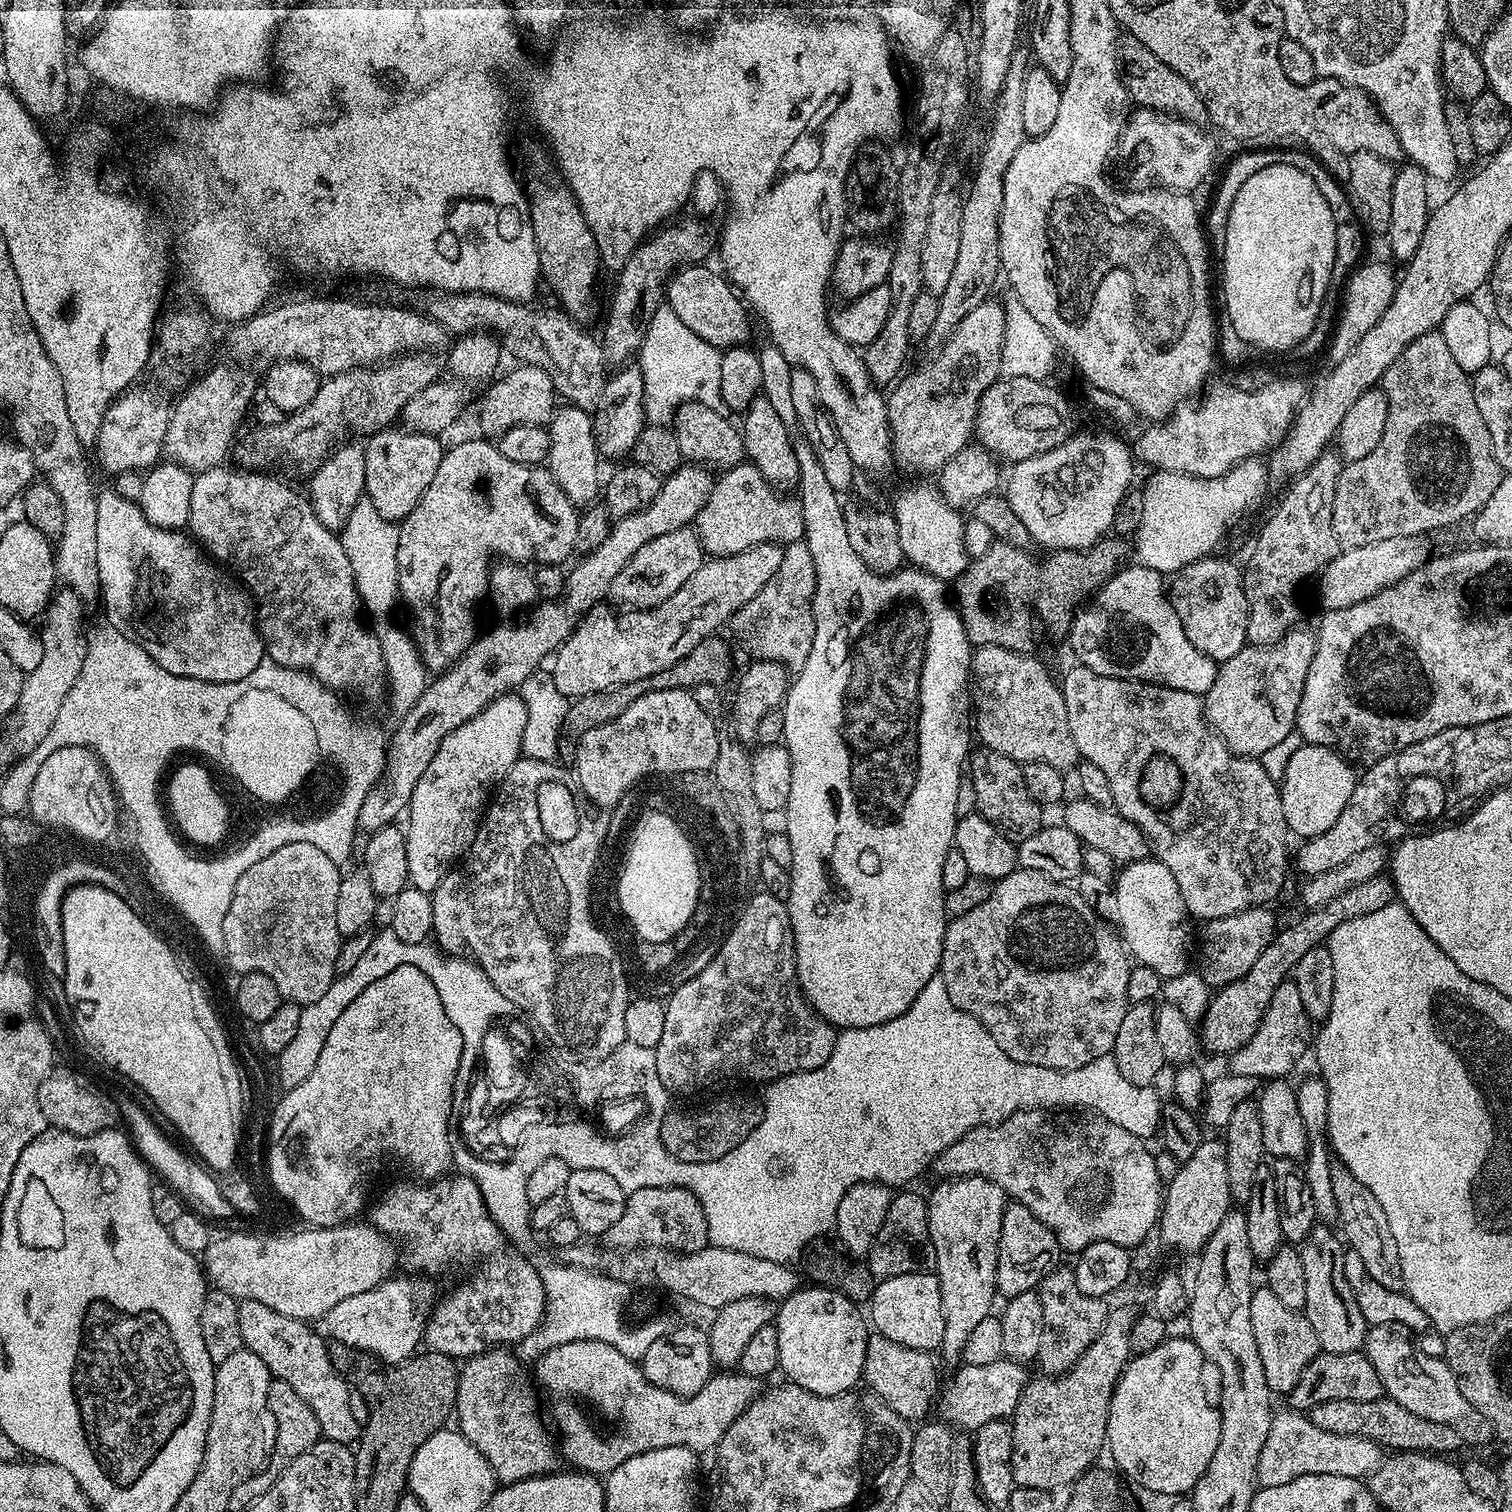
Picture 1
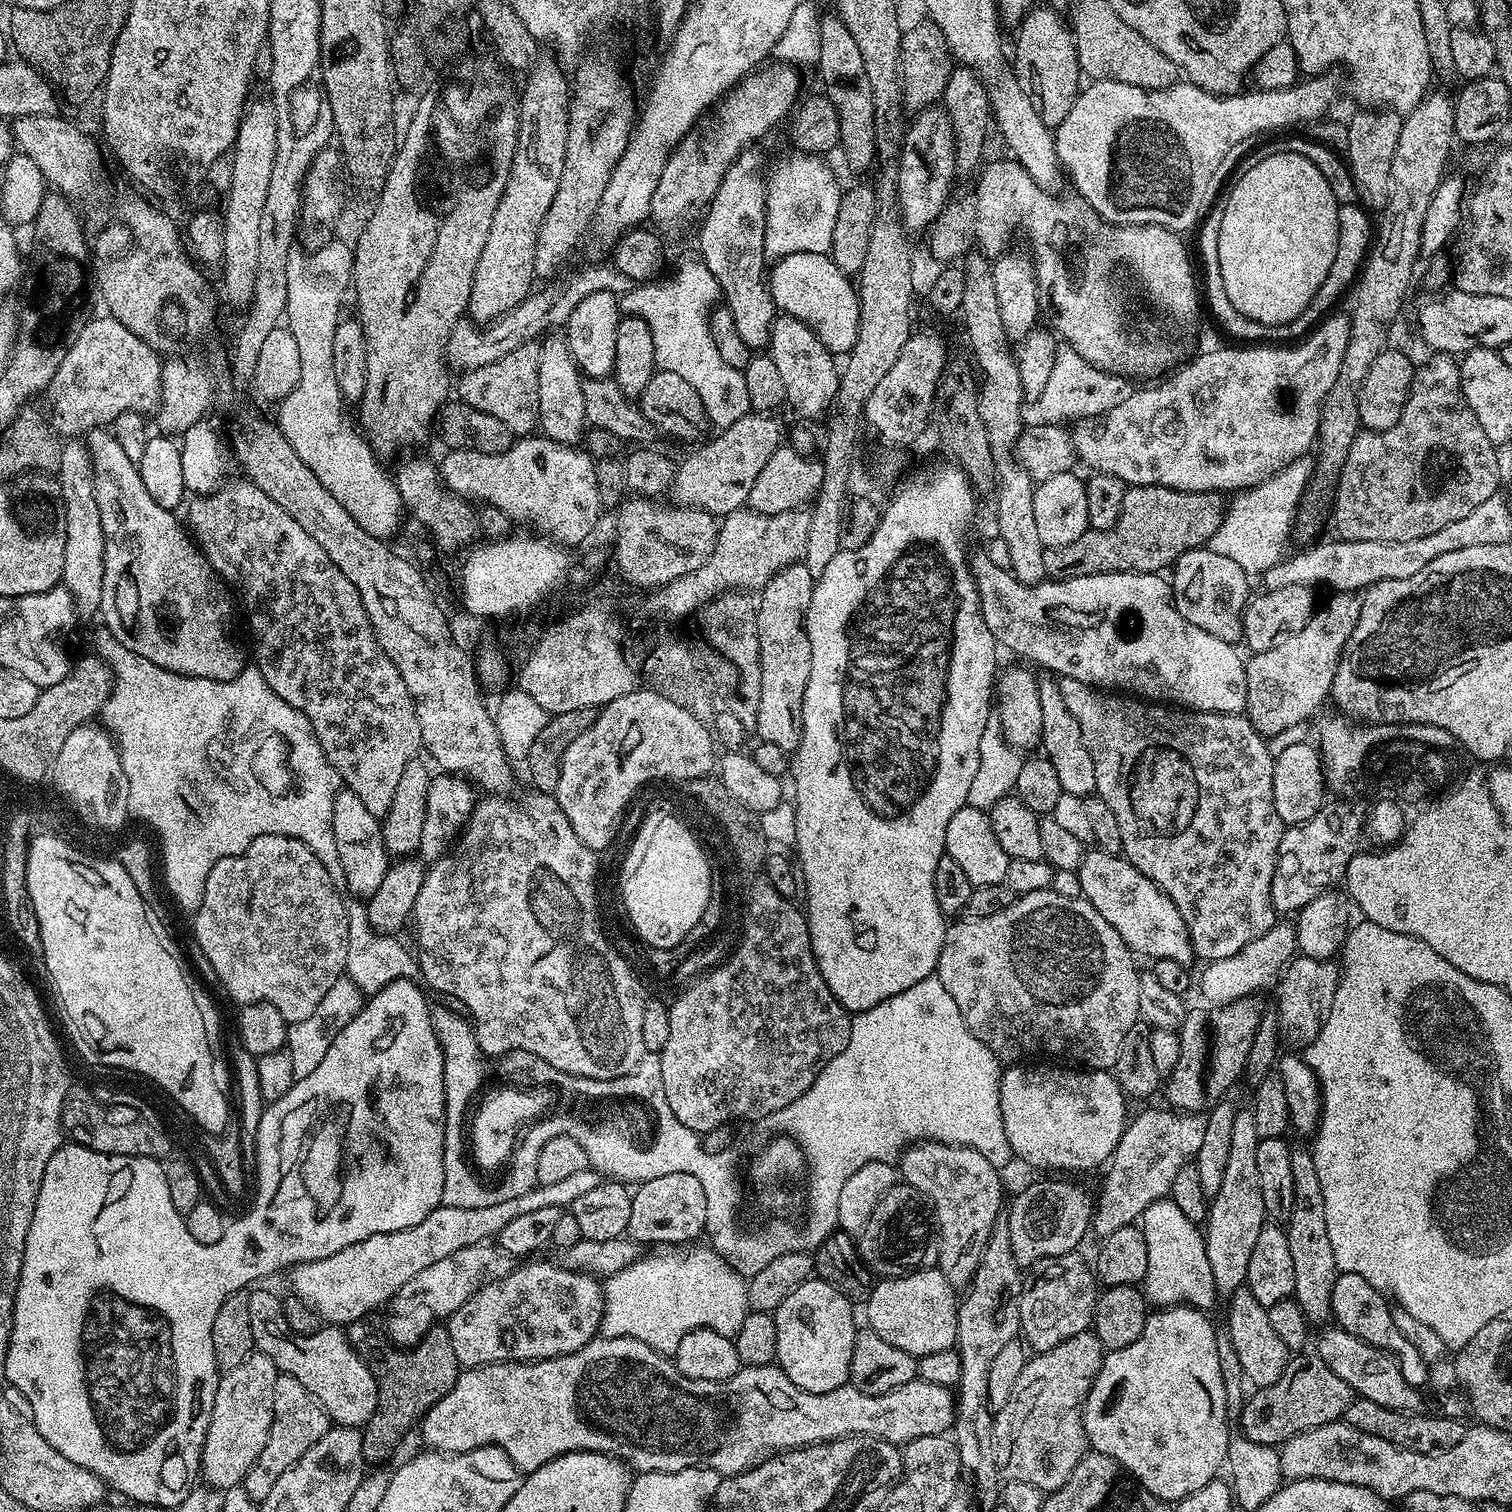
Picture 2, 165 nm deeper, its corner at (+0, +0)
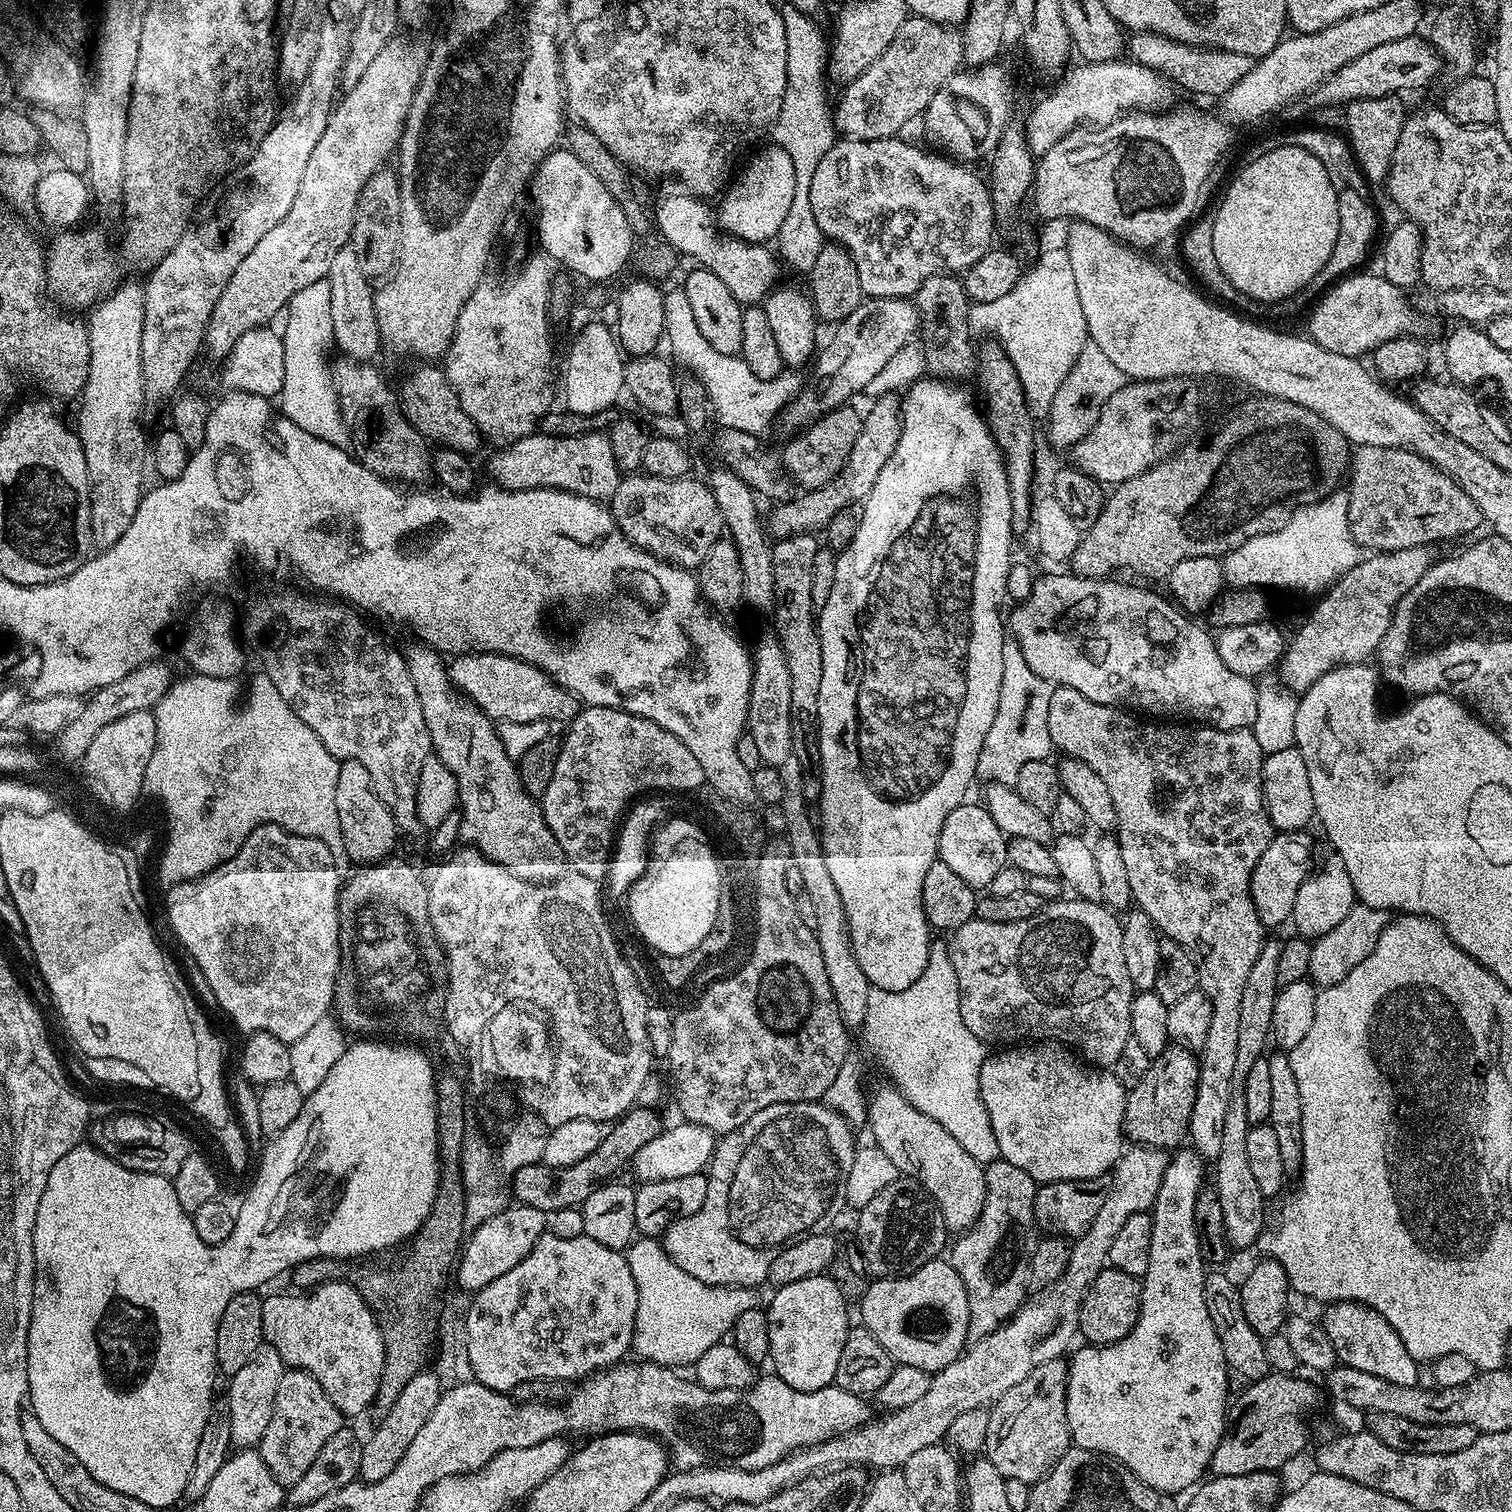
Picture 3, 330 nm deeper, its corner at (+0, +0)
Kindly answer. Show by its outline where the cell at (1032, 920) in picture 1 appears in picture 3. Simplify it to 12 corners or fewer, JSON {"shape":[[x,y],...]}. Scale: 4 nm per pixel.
{"shape":[[1061,898],[947,945],[988,1046],[1108,1070],[1132,1039],[1122,924]]}

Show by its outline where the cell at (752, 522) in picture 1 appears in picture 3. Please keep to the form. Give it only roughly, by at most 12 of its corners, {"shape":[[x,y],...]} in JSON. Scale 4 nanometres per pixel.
{"shape":[[841,406],[782,448],[801,489],[844,468],[861,413]]}

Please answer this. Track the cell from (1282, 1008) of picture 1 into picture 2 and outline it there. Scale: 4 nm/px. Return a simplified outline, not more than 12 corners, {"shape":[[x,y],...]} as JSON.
{"shape":[[1297,955],[1278,977],[1283,1035],[1307,1042],[1340,985],[1335,959]]}

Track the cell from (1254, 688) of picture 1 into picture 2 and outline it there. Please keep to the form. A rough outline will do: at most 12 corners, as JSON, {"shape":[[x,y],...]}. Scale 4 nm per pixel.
{"shape":[[1332,594],[1310,622],[1247,657],[1246,715],[1271,738],[1332,694],[1360,617]]}

